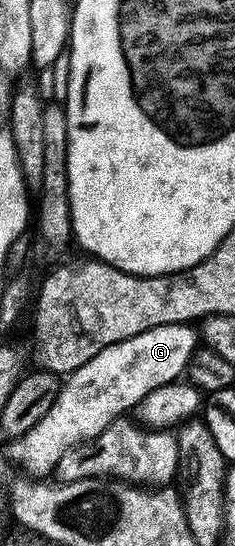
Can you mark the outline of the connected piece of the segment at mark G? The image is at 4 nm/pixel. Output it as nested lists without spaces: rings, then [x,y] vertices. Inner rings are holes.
[[[161,324],[152,330],[144,330],[144,334],[136,334],[136,338],[128,338],[100,350],[96,358],[84,362],[84,366],[69,373],[59,387],[56,402],[50,407],[48,414],[40,418],[40,422],[36,422],[36,426],[32,426],[32,430],[28,430],[28,434],[21,438],[22,468],[26,471],[23,473],[30,478],[49,477],[56,462],[60,462],[60,454],[64,454],[64,450],[84,440],[94,440],[113,420],[125,417],[129,408],[137,409],[142,399],[152,394],[152,390],[175,383],[185,373],[195,348],[200,344],[199,333],[192,329],[190,324]]]

